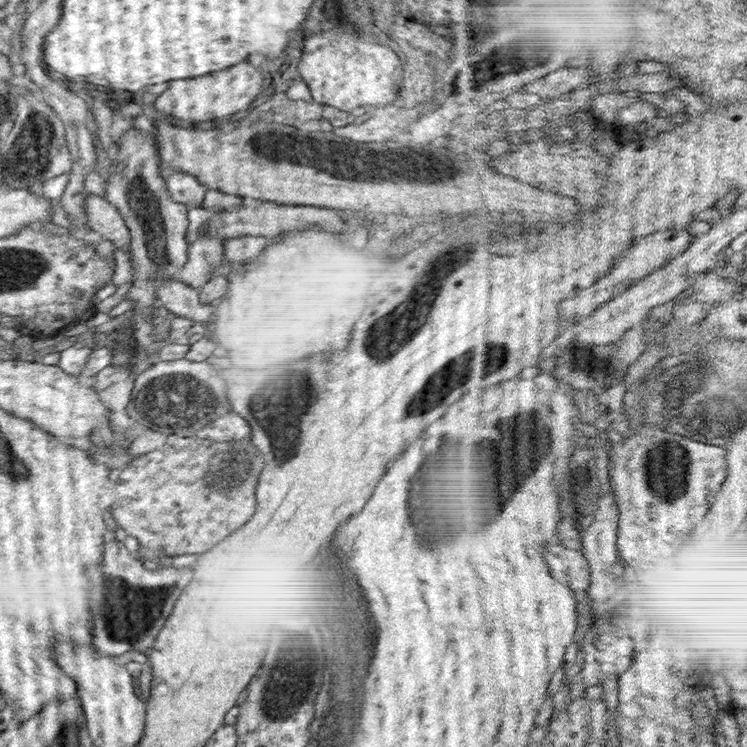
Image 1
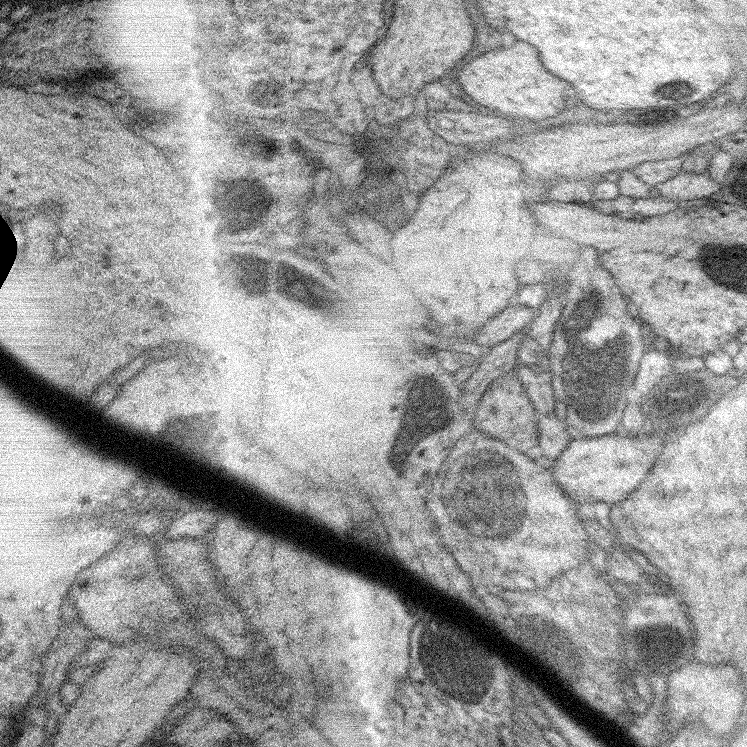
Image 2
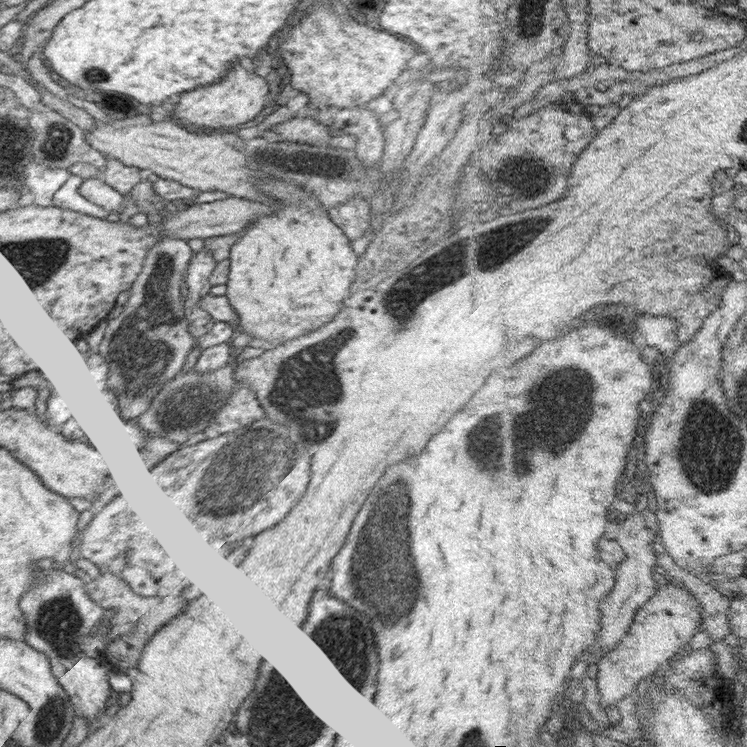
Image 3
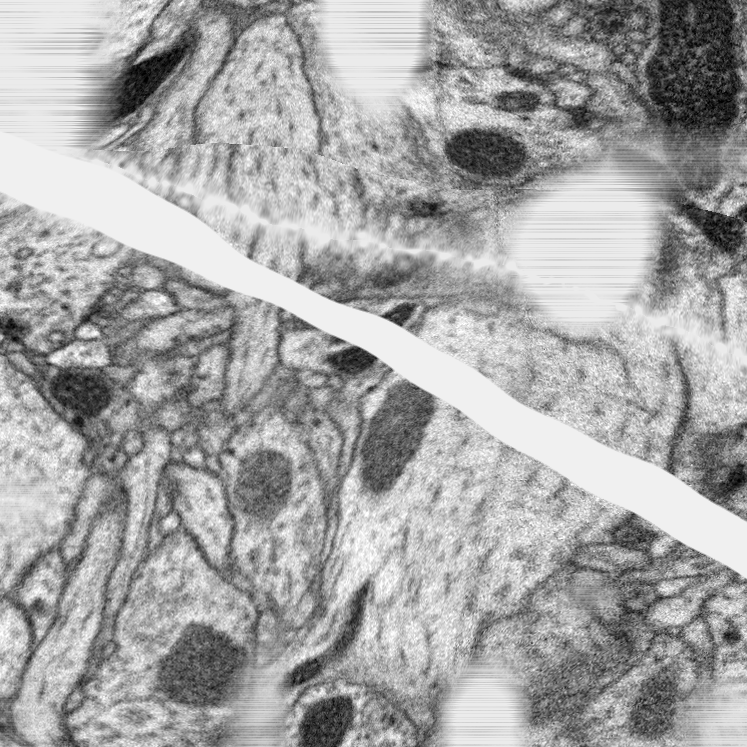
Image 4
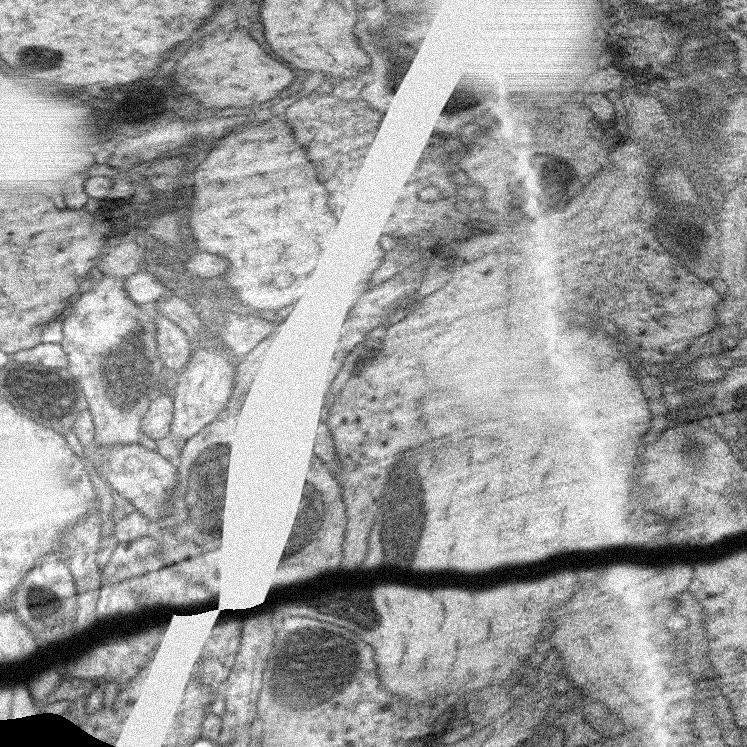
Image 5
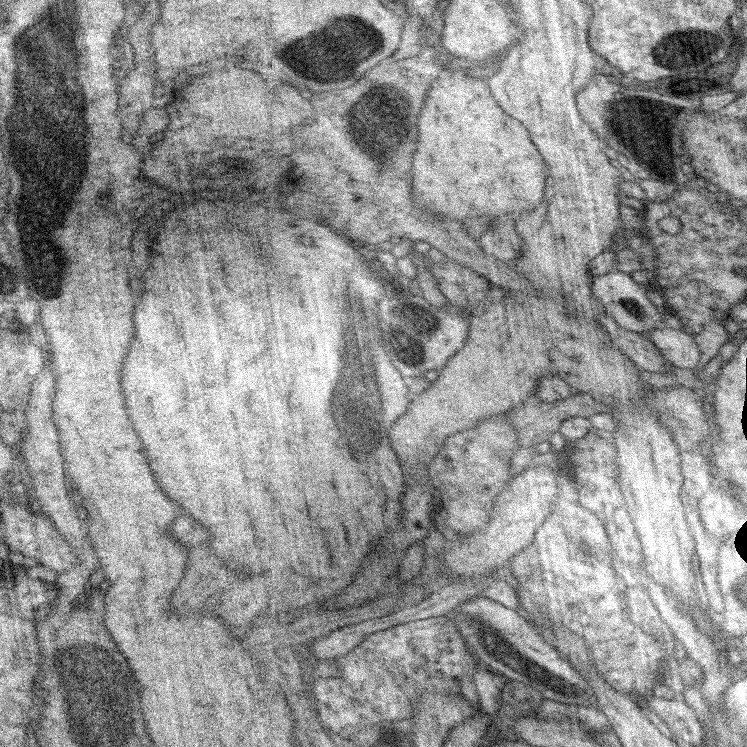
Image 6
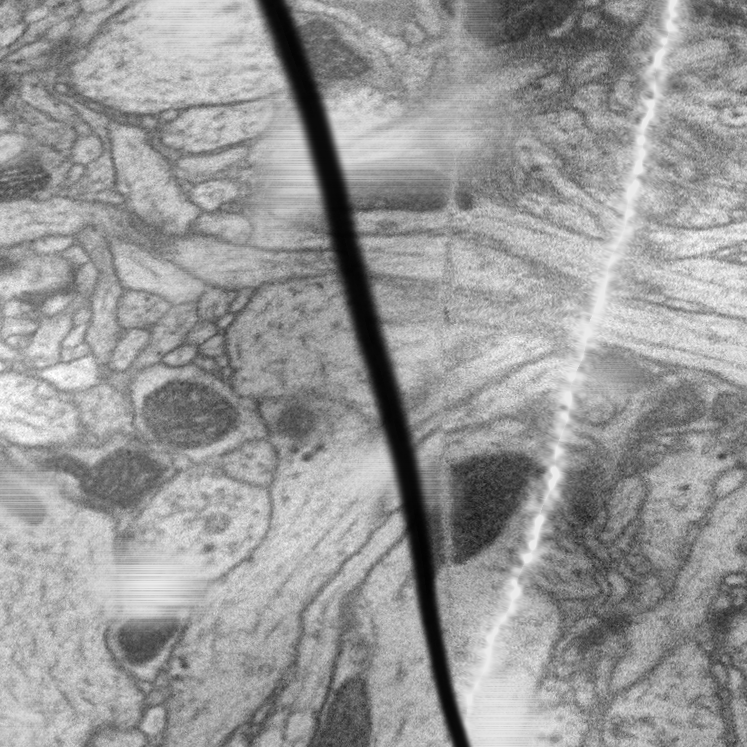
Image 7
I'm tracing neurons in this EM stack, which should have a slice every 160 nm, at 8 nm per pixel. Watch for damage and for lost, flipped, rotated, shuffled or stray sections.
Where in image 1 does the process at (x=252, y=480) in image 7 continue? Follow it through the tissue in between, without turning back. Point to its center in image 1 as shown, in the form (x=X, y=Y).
(x=231, y=427)

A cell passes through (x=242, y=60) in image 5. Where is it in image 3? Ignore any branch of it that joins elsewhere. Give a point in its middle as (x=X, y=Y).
(x=239, y=97)

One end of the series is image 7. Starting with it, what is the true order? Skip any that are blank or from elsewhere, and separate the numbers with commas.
7, 1, 3, 2, 5, 4, 6

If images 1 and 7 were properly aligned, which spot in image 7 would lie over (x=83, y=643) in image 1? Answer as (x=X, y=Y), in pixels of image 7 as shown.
(x=82, y=672)

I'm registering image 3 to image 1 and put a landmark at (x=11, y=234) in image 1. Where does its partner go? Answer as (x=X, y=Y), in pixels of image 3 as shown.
(x=23, y=226)

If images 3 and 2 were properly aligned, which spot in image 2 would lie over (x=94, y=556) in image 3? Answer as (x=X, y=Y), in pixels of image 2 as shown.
(x=595, y=568)

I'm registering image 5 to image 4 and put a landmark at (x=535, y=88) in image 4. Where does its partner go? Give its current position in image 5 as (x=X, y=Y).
(x=579, y=103)

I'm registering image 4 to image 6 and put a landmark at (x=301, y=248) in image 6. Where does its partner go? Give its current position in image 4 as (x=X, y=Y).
(x=465, y=235)

